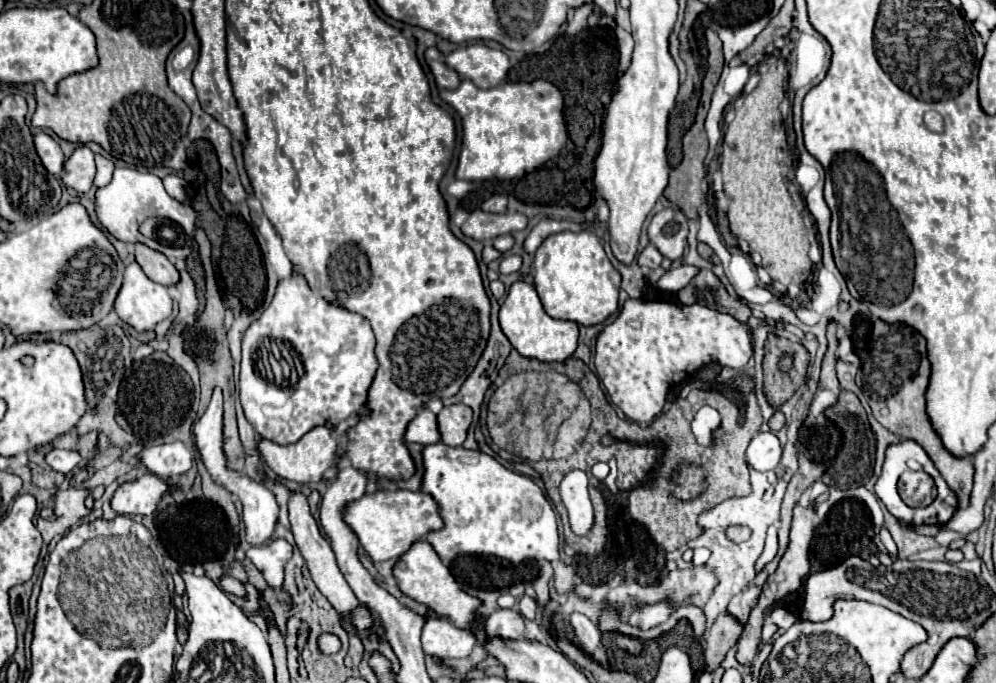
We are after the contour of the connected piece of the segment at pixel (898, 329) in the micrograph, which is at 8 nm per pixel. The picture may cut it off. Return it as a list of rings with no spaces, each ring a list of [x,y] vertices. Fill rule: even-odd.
[[[875,322],[871,334],[871,348],[867,358],[861,362],[861,370],[857,374],[857,384],[863,390],[873,416],[887,430],[897,434],[899,438],[915,440],[927,454],[933,458],[933,464],[949,484],[949,488],[957,494],[957,510],[969,504],[969,494],[973,486],[973,464],[969,458],[953,458],[935,436],[931,422],[925,414],[925,388],[929,382],[929,360],[925,350],[925,340],[919,332],[905,324],[885,324]]]

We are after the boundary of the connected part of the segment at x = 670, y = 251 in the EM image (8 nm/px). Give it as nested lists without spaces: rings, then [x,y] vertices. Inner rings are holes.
[[[665,208],[657,212],[647,232],[649,240],[665,258],[679,260],[683,256],[687,244],[687,218],[679,208]]]

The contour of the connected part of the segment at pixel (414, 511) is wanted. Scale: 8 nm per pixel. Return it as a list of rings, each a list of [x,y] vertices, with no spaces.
[[[377,490],[365,494],[363,498],[351,502],[345,510],[345,522],[357,534],[359,544],[367,550],[373,560],[389,560],[401,556],[413,546],[413,542],[421,542],[425,534],[433,530],[441,530],[443,518],[437,502],[431,494],[411,492],[411,490]]]

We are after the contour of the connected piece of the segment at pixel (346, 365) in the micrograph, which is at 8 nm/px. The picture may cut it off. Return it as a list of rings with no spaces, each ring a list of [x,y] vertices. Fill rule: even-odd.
[[[299,274],[279,280],[271,306],[243,336],[239,398],[247,422],[257,436],[277,444],[291,444],[313,426],[331,426],[331,422],[343,422],[351,414],[359,414],[377,370],[373,348],[375,336],[363,316],[333,306],[323,298],[311,300],[311,290]],[[269,340],[291,342],[291,346],[301,352],[305,376],[299,378],[299,392],[295,390],[297,386],[277,386],[273,382],[273,372],[261,358],[261,348],[265,348]]]

